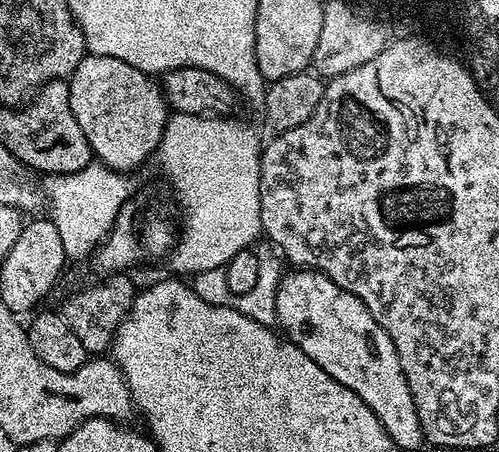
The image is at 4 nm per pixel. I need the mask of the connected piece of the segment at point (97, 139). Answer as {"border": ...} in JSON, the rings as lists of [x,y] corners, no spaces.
{"border":[[[88,53],[67,78],[70,111],[86,135],[93,158],[108,168],[127,169],[138,166],[155,152],[170,116],[159,84],[143,73],[139,64],[114,59],[110,55]]]}

